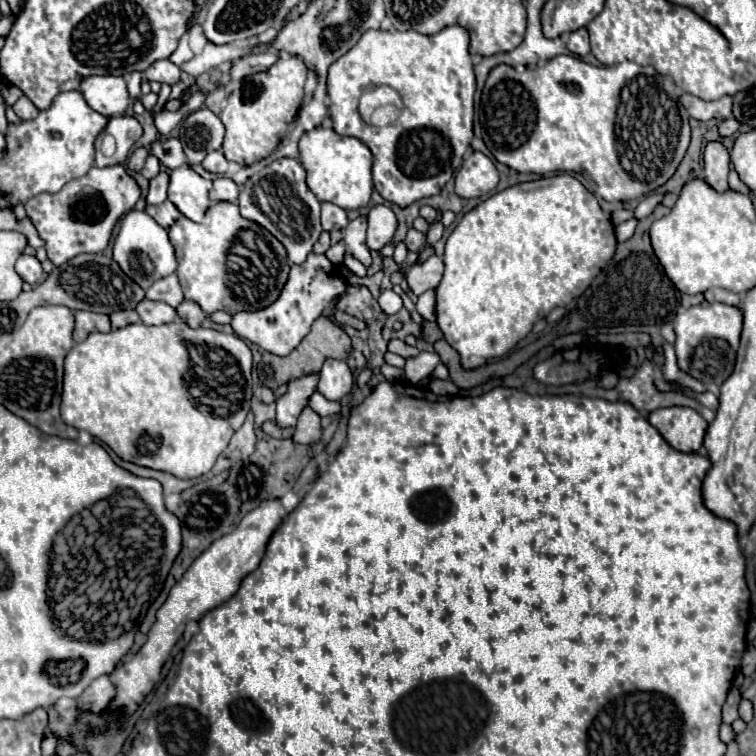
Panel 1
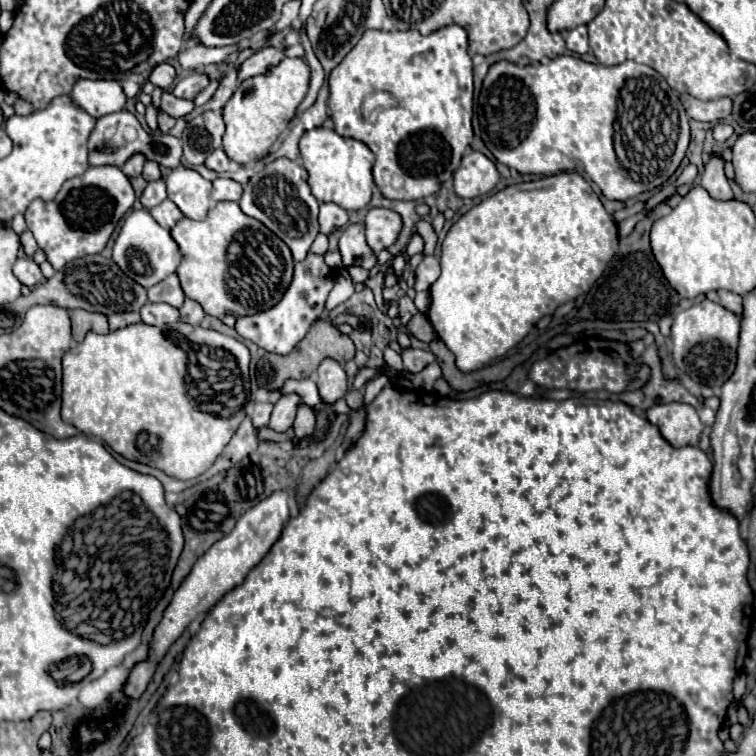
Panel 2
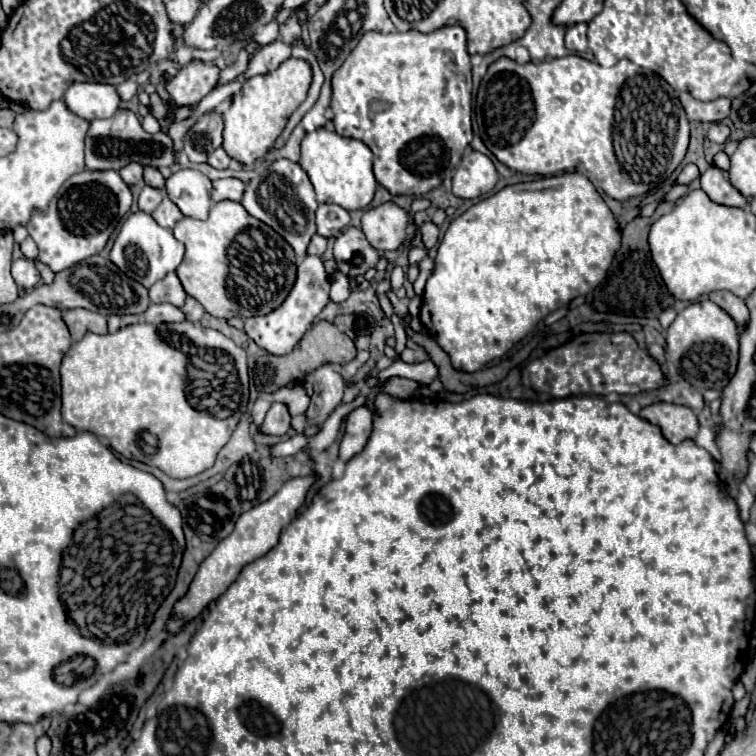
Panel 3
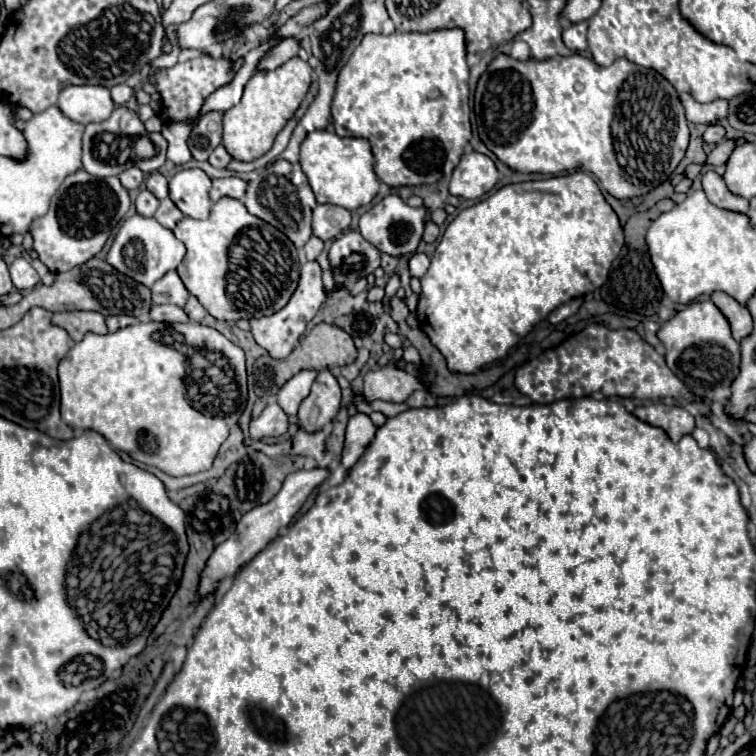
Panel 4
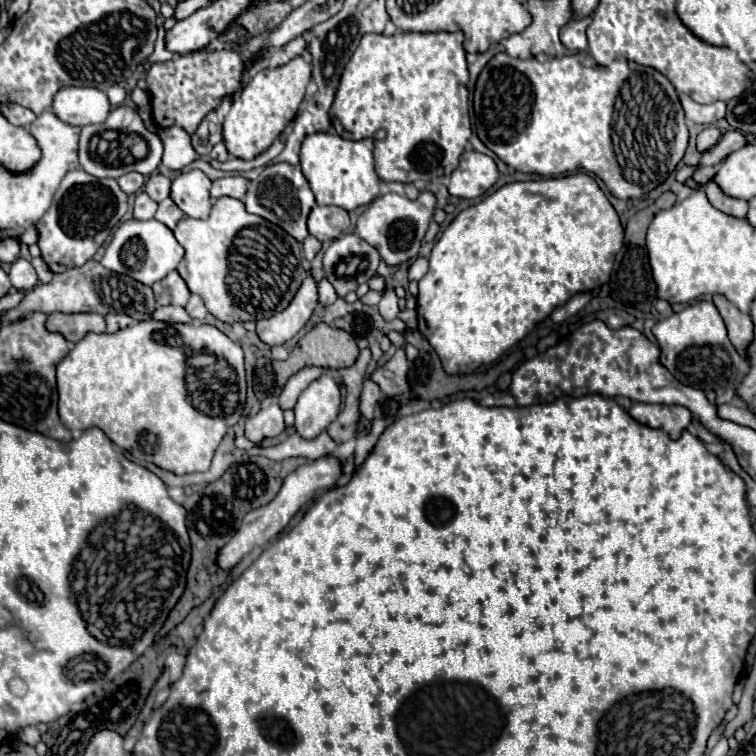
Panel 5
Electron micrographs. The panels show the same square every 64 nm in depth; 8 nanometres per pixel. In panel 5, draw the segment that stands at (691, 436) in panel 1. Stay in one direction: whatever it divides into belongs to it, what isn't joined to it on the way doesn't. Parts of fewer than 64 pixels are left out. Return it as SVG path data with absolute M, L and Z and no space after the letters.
M636 402L628 412L640 424L666 430L672 440L678 440L680 434L692 422L692 412L688 408L684 408L684 406L666 406L666 404L642 404L642 402Z

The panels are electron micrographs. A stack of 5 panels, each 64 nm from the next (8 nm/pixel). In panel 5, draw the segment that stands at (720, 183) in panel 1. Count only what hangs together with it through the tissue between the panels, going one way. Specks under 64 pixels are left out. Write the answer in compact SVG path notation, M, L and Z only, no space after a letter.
M710 178L704 186L704 192L710 200L710 204L730 216L736 216L736 218L746 218L746 212L748 212L748 202L746 200L738 200L738 198L732 198L728 194L722 192L722 188Z

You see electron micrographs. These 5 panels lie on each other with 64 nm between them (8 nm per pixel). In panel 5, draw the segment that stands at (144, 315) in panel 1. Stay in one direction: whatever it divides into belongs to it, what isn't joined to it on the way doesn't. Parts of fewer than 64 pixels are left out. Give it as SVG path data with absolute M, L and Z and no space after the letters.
M158 306L152 316L154 320L162 320L162 322L186 322L186 324L192 322L192 318L182 306Z

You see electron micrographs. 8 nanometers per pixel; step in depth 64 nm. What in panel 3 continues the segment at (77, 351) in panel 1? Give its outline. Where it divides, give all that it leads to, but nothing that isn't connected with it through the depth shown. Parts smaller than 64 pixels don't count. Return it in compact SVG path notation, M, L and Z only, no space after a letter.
M184 320L180 324L138 322L132 326L120 328L114 334L104 334L104 336L88 332L80 342L74 342L72 348L66 352L66 356L62 360L60 376L62 376L62 420L64 422L72 424L80 432L90 432L90 434L96 434L98 438L104 438L108 442L108 446L114 448L116 452L120 452L122 456L126 456L130 460L144 462L148 466L156 466L164 474L168 474L170 478L192 478L192 476L212 468L218 452L230 440L234 428L238 426L238 422L242 418L242 398L244 398L244 394L248 394L246 350L242 346L238 346L234 340L220 334L218 330L204 328L204 326L192 324L188 320Z

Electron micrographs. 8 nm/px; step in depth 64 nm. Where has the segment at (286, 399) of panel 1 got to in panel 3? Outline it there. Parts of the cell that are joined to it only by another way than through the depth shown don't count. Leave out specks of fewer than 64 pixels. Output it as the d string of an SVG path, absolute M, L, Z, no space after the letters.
M272 404L272 408L268 410L266 414L266 420L264 424L260 426L260 430L264 434L286 434L288 428L290 428L290 412L288 412L288 406L286 404Z

